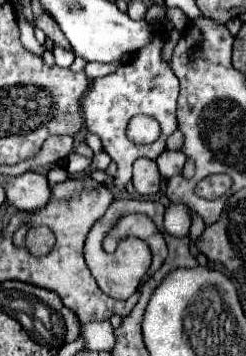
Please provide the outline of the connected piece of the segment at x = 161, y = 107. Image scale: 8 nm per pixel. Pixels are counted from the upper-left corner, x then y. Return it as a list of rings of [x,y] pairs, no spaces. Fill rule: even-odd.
[[[155,35],[145,47],[141,47],[139,51],[135,51],[131,55],[131,61],[123,61],[115,73],[93,79],[87,93],[81,99],[81,113],[83,113],[85,127],[91,133],[101,137],[103,151],[117,163],[115,187],[119,191],[123,191],[125,185],[131,181],[131,165],[140,156],[156,160],[159,153],[165,151],[169,135],[177,129],[175,105],[177,105],[177,95],[179,95],[179,79],[173,75],[169,63],[163,57],[163,45],[165,45],[165,37]],[[137,113],[151,115],[161,123],[159,141],[155,141],[151,145],[133,145],[127,139],[125,127],[127,127],[129,119]]]

